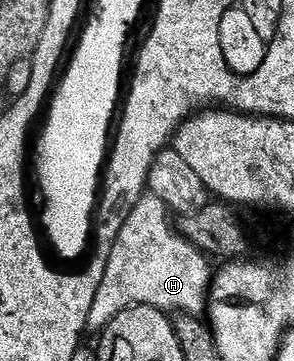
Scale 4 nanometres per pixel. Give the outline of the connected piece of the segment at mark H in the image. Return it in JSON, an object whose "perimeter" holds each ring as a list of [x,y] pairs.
{"perimeter":[[[152,194],[143,195],[139,198],[139,202],[135,202],[135,206],[127,218],[127,222],[123,222],[123,230],[119,230],[119,238],[115,238],[115,246],[111,246],[111,258],[107,258],[107,270],[103,270],[103,282],[99,282],[99,291],[95,293],[95,302],[91,302],[91,314],[89,315],[90,329],[95,330],[97,328],[96,330],[103,330],[120,312],[128,308],[138,308],[140,304],[158,308],[159,311],[166,314],[189,313],[200,317],[206,311],[209,285],[215,275],[214,269],[212,267],[209,269],[209,264],[211,264],[210,257],[206,256],[204,252],[199,251],[191,242],[187,242],[187,238],[182,236],[180,231],[175,227],[174,221],[172,224],[169,219],[171,219],[169,208],[160,198],[155,198]]]}

